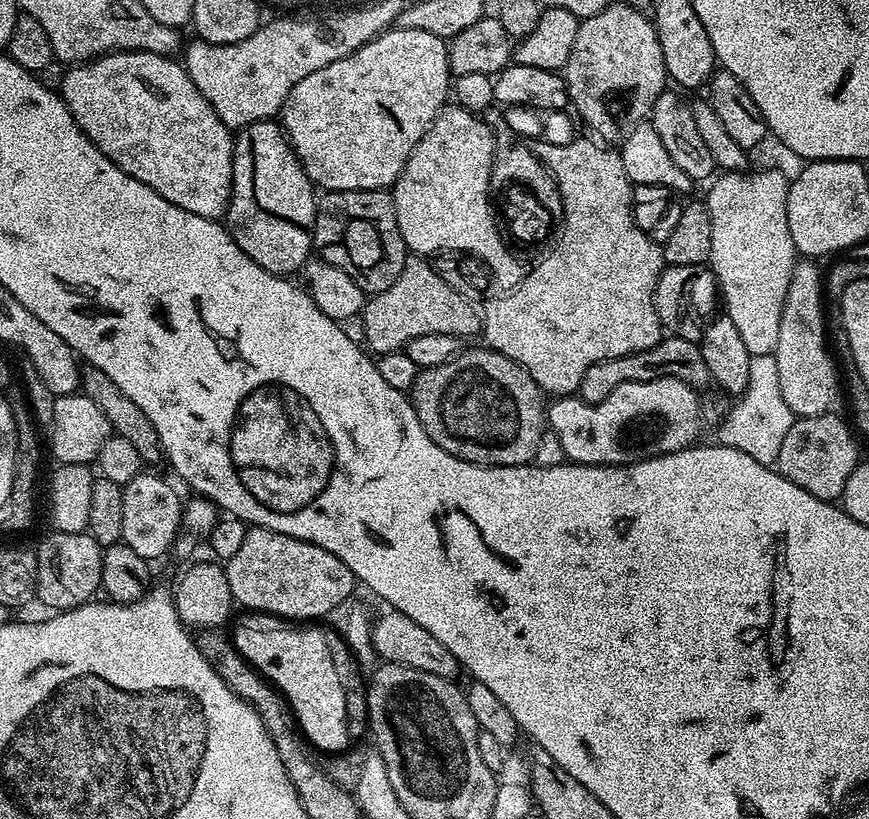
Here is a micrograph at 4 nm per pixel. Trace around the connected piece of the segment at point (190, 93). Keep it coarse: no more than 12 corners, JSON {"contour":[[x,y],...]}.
{"contour":[[110,52],[58,85],[126,174],[219,221],[234,136],[179,59]]}

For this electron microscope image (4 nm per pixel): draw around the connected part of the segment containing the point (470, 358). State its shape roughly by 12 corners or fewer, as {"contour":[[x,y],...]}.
{"contour":[[465,347],[410,399],[442,450],[531,464],[545,397],[520,364]]}

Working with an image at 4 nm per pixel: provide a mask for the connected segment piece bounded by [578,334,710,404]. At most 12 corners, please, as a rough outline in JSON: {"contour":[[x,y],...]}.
{"contour":[[665,335],[650,350],[594,362],[579,397],[597,404],[631,380],[709,383],[697,341]]}

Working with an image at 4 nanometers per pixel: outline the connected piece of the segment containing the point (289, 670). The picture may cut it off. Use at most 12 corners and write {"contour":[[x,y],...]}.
{"contour":[[320,626],[230,639],[288,701],[317,753],[349,747],[346,698]]}

